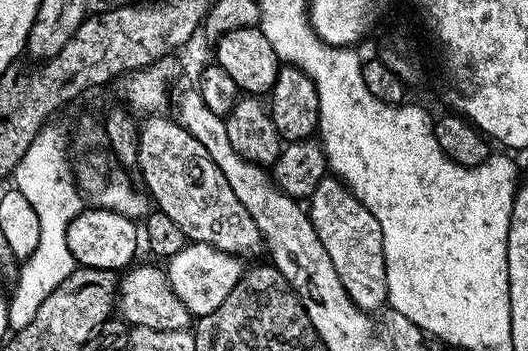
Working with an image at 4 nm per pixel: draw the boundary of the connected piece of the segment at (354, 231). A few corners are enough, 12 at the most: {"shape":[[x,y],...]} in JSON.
{"shape":[[326,174],[309,221],[362,312],[389,299],[383,230]]}

